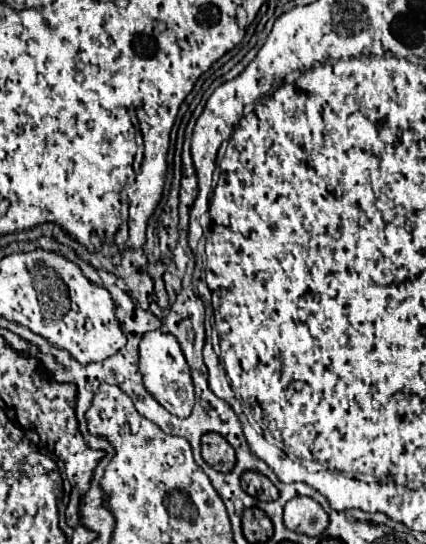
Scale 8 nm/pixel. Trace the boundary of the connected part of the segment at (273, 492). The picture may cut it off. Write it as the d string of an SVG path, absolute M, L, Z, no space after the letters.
M247 471L247 473L243 473L243 475L241 475L241 485L243 485L243 489L245 489L251 497L255 497L255 499L259 499L259 501L273 501L273 499L279 497L277 487L275 487L265 475L261 475L261 473L257 473L257 471Z

